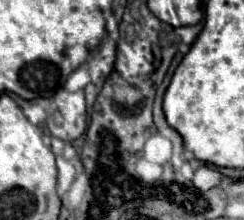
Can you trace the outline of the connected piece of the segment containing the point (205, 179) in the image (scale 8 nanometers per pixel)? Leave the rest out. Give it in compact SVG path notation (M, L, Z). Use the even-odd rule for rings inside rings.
M202 164L196 172L194 172L194 186L198 190L210 190L210 188L216 188L220 186L222 182L222 174L216 170L216 168L210 168L206 164Z

